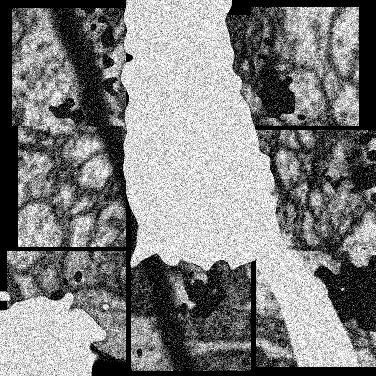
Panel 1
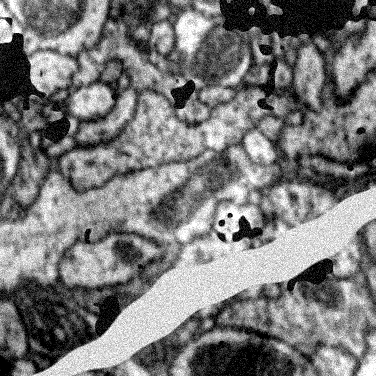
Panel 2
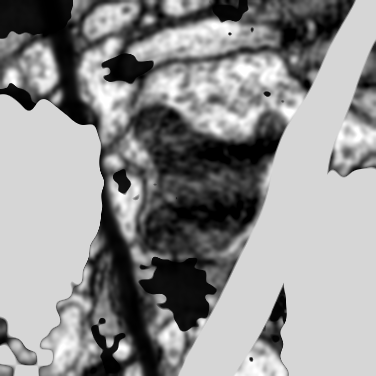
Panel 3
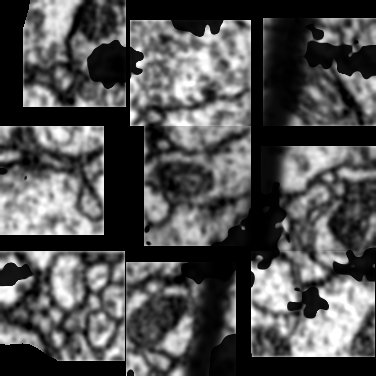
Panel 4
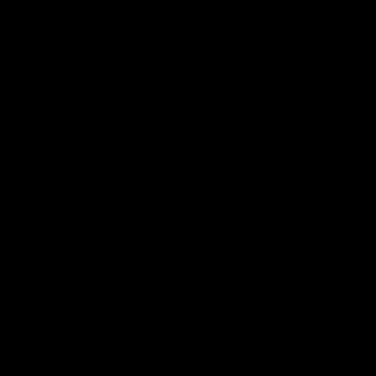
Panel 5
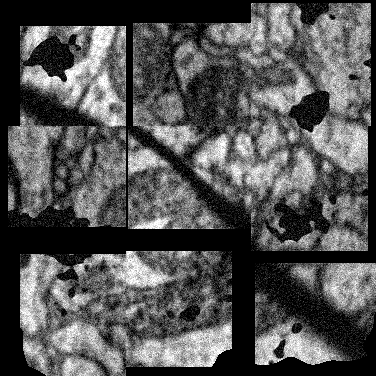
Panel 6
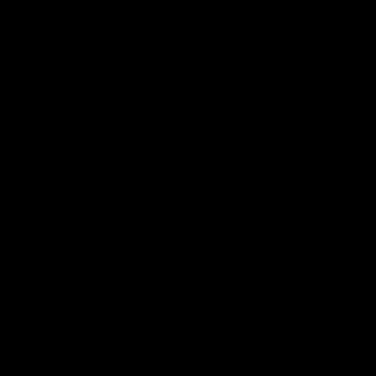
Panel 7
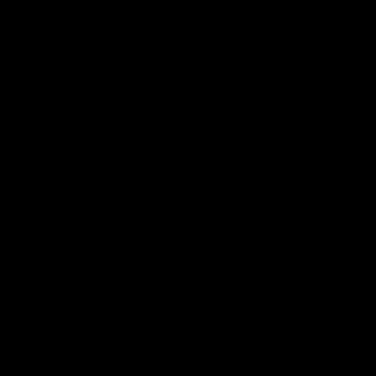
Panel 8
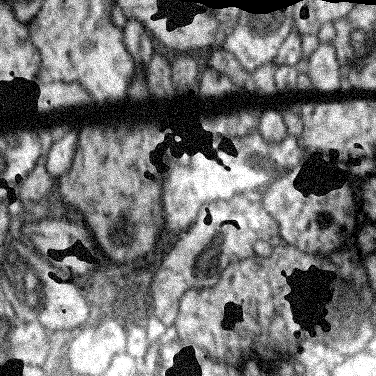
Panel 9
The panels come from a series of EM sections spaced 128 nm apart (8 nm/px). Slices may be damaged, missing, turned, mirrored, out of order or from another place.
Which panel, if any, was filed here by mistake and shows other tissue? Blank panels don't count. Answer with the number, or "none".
3

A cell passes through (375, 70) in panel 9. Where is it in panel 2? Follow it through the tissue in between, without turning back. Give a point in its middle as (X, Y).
(359, 55)

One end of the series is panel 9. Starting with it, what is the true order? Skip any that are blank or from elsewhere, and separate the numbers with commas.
9, 4, 2, 6, 1

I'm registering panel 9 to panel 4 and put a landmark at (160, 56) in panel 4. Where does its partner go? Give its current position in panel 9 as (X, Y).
(260, 313)

